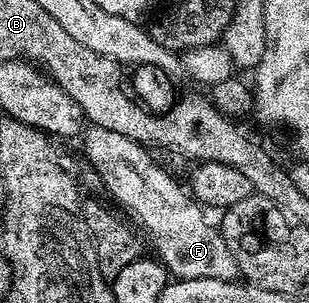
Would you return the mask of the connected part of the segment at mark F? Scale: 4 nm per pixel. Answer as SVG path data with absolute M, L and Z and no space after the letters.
M91 124L85 130L86 157L98 172L102 185L130 212L142 220L144 228L154 240L157 260L166 266L171 278L179 281L188 279L224 279L235 281L240 276L236 257L229 251L227 241L217 228L210 226L203 206L194 200L179 178L168 175L152 159L150 149L141 141L128 139L120 131Z

